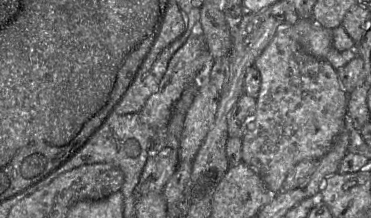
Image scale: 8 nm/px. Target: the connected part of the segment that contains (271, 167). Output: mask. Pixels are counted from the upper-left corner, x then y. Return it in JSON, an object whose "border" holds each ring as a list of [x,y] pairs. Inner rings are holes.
{"border":[[[282,25],[280,26],[273,39],[266,46],[263,52],[255,60],[253,67],[255,67],[261,76],[261,86],[256,97],[256,111],[253,118],[247,123],[244,133],[241,137],[242,140],[242,162],[251,167],[264,181],[267,188],[273,193],[283,191],[283,183],[288,172],[302,160],[319,160],[325,154],[327,154],[332,148],[335,139],[340,134],[344,127],[344,120],[347,114],[348,93],[344,90],[338,77],[338,71],[332,67],[324,59],[316,58],[302,49],[297,39],[295,38],[294,25]]]}

